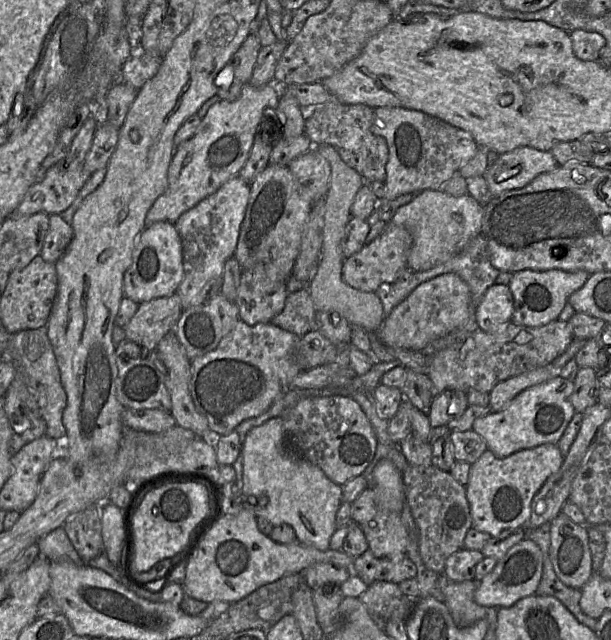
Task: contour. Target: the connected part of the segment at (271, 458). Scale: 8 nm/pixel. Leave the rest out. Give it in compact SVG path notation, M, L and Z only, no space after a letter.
M282 417L271 418L266 422L264 422L263 424L251 429L245 438L245 442L242 448L242 456L243 456L243 486L241 489L242 508L251 511L256 517L266 518L273 526L281 524L290 525L294 529L297 541L301 544L312 546L320 551L328 550L330 545L330 538L333 535L333 533L337 530L336 514L342 504L342 486L331 481L318 466L309 462L301 455L297 454L291 448L284 428L283 418Z

